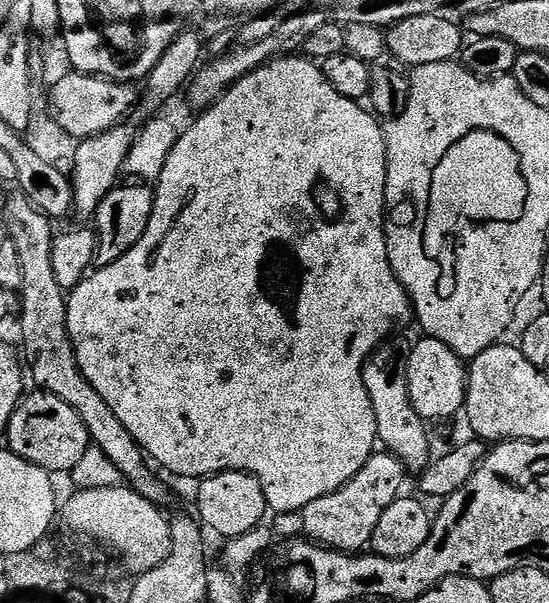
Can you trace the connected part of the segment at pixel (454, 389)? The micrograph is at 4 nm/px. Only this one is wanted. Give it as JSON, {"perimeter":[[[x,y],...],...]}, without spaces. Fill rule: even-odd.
{"perimeter":[[[424,336],[417,344],[411,345],[408,353],[408,385],[410,386],[410,402],[414,410],[418,410],[418,414],[426,422],[448,420],[451,416],[461,415],[464,412],[464,399],[468,393],[468,369],[465,357],[450,350],[446,342],[438,342],[432,336]]]}

